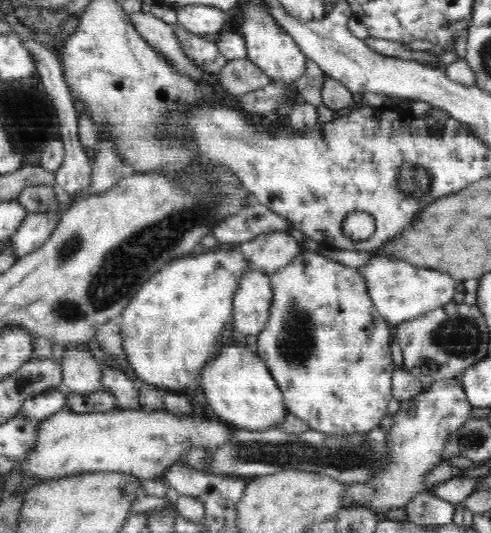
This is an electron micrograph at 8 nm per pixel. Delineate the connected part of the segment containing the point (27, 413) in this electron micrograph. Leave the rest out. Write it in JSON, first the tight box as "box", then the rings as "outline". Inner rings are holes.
{"box":[18,388,66,422],"outline":[[[58,388],[40,395],[33,395],[24,400],[18,416],[23,416],[35,422],[44,421],[51,417],[52,414],[59,413],[62,409],[66,408],[66,398],[66,391],[60,391]]]}

